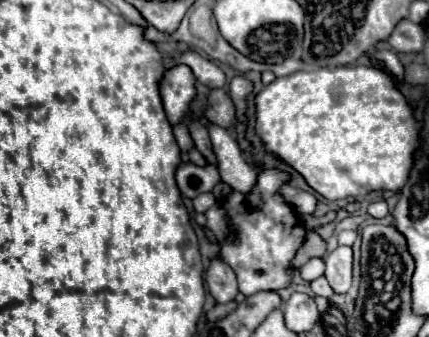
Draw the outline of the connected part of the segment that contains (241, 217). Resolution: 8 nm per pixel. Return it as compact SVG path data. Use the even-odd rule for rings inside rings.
M263 168L257 176L255 186L247 194L231 190L231 194L221 198L221 206L225 208L227 218L229 218L229 236L219 244L221 248L219 248L217 258L225 260L225 264L229 264L233 268L233 272L237 274L237 280L239 280L239 290L245 296L251 296L251 294L261 292L261 290L275 290L277 292L277 290L287 288L287 286L293 284L293 272L295 272L293 258L299 252L299 248L303 248L307 230L305 230L305 222L301 222L297 218L295 206L289 204L281 194L281 186L287 184L289 180L291 180L291 176L283 170ZM235 238L239 238L239 244L233 242Z

